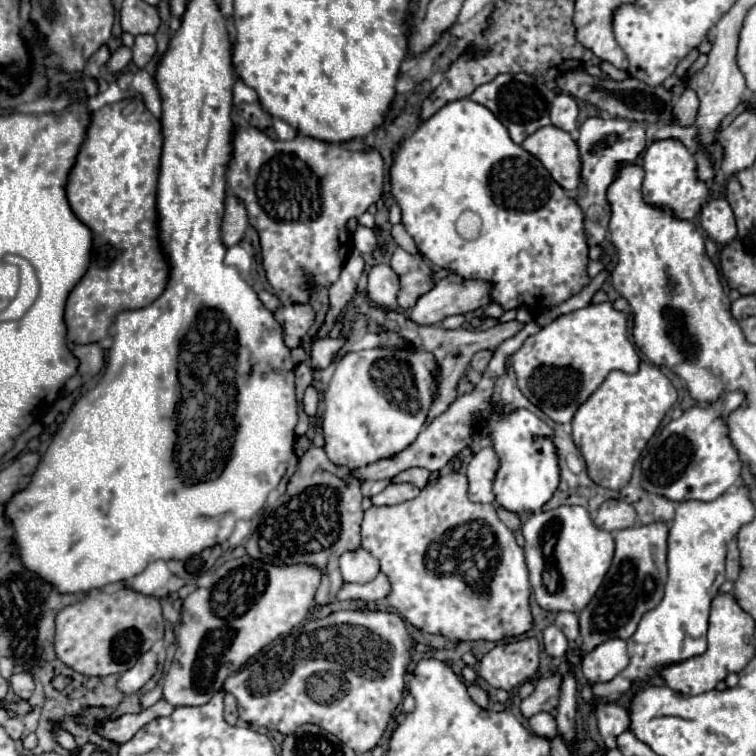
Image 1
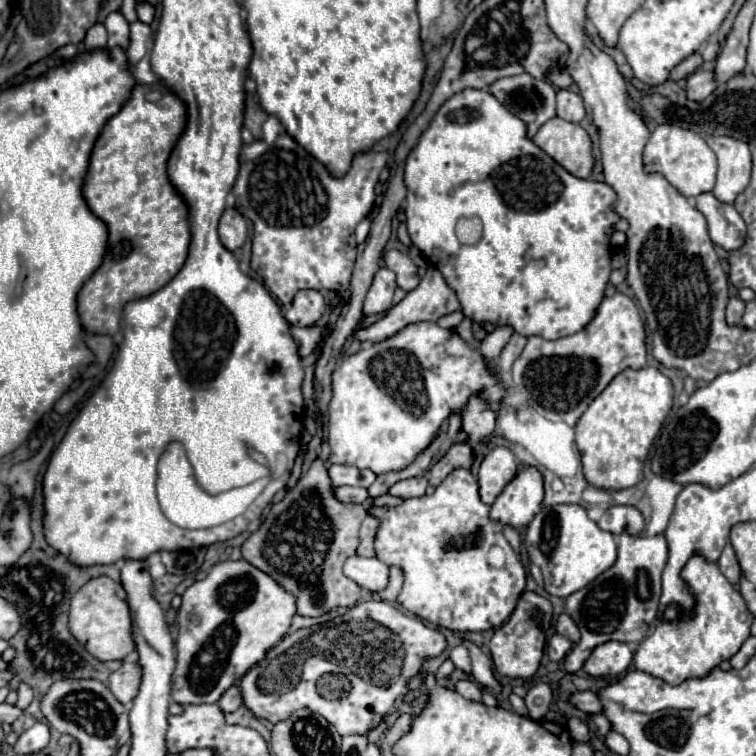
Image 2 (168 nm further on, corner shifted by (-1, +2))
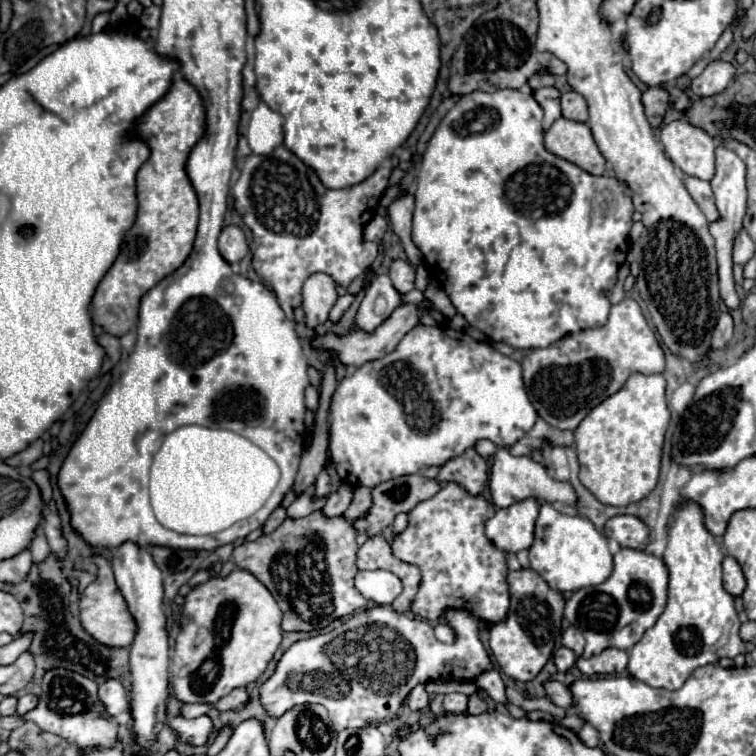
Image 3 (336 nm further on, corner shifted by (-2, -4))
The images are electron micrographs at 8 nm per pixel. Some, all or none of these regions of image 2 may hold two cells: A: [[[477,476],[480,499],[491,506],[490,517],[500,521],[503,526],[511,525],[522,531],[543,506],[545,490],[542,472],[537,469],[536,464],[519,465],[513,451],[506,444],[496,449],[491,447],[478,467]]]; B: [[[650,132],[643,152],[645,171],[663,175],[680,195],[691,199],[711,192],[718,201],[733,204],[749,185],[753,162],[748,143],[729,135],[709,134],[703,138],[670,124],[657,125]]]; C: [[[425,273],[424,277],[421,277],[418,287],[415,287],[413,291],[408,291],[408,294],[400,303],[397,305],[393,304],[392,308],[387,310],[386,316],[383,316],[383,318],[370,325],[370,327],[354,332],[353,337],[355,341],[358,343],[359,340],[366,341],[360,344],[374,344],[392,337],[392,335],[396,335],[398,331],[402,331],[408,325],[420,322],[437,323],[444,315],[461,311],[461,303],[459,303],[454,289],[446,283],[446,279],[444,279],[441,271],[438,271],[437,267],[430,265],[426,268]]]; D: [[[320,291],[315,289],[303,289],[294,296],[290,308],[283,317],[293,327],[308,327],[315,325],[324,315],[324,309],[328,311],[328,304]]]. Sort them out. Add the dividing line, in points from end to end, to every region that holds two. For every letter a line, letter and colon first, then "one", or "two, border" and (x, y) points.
A: two, border (519, 465), (513, 476), (491, 503), (491, 506)
B: two, border (705, 138), (707, 146), (715, 154), (716, 158), (716, 173), (711, 192)
C: one
D: one

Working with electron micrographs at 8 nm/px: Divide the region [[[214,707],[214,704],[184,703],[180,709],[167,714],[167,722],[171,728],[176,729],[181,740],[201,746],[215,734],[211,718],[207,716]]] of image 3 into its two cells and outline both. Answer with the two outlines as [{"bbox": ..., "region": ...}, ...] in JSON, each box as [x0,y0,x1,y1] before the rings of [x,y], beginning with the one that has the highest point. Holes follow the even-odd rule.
[{"bbox":[180,703,214,719],"region":[[[184,703],[180,707],[180,713],[182,714],[182,717],[186,717],[187,719],[194,719],[196,717],[207,715],[209,710],[214,707],[214,704]]]},{"bbox":[167,708,215,745],"region":[[[177,708],[167,714],[167,722],[171,728],[176,729],[176,732],[181,736],[181,740],[191,742],[192,745],[206,744],[208,738],[215,734],[211,718],[207,715],[187,719],[182,717],[180,709]]]}]

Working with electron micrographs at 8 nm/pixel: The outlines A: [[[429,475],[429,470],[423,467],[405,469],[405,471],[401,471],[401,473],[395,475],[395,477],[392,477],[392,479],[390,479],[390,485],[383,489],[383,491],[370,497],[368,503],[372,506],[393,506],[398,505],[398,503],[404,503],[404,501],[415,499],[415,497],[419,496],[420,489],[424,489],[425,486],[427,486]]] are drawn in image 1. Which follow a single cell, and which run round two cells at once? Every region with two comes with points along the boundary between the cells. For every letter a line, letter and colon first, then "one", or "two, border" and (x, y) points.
A: two, border (390, 484), (410, 482), (419, 489)

